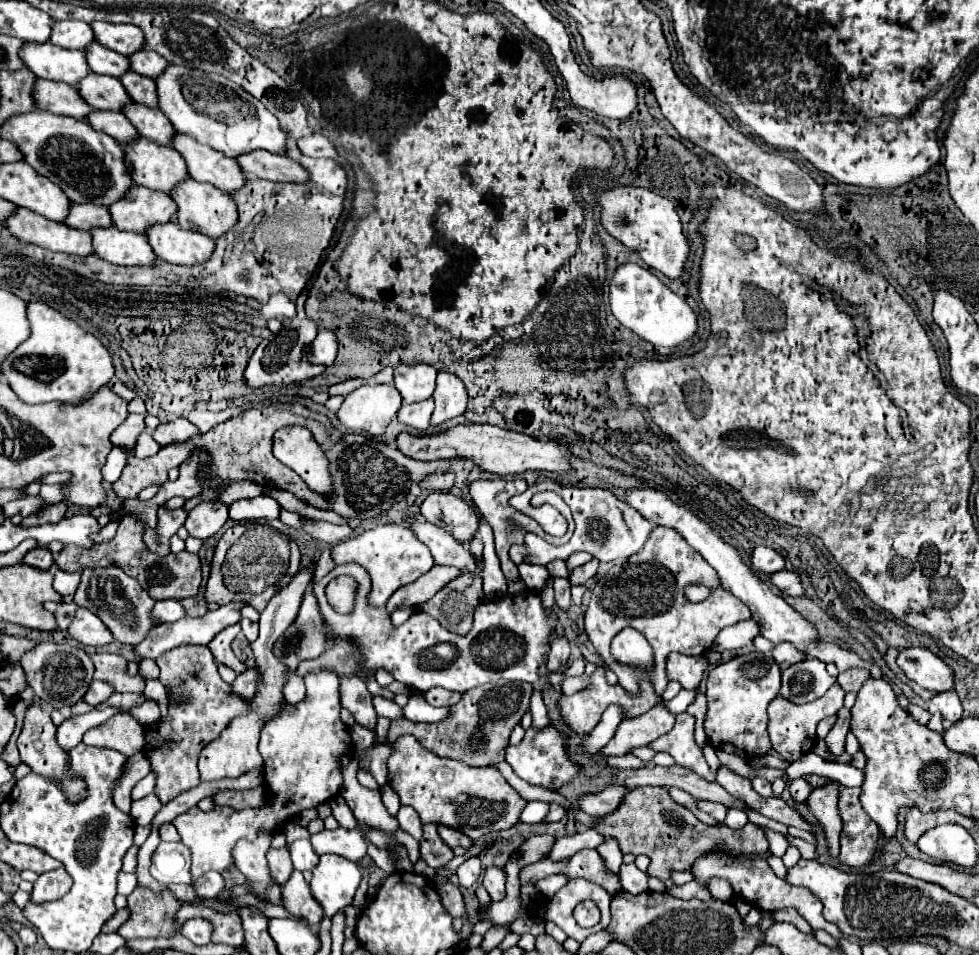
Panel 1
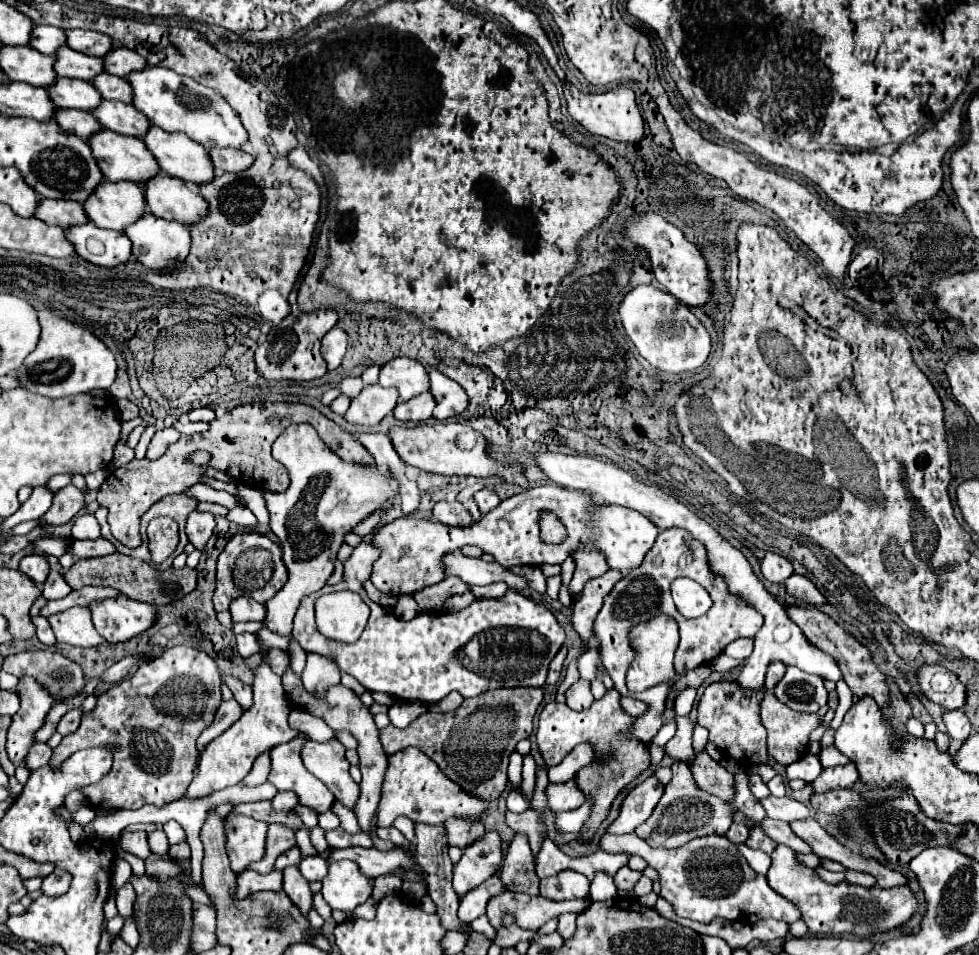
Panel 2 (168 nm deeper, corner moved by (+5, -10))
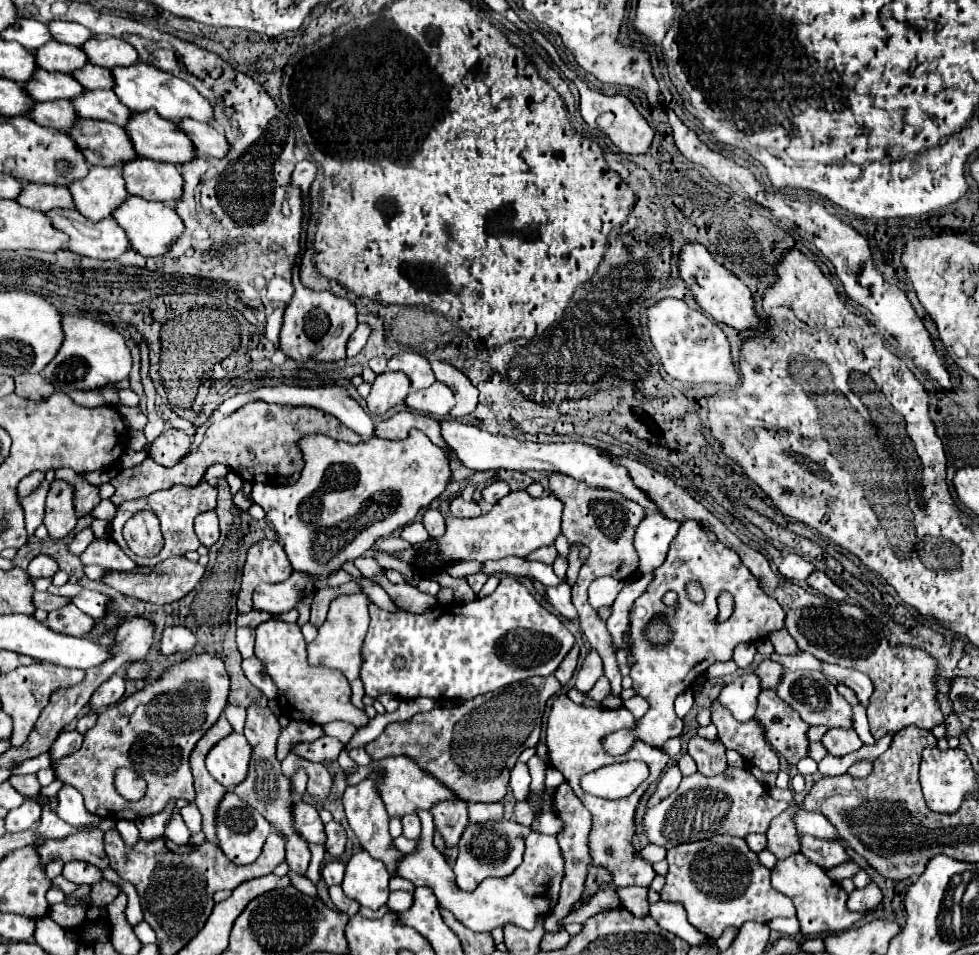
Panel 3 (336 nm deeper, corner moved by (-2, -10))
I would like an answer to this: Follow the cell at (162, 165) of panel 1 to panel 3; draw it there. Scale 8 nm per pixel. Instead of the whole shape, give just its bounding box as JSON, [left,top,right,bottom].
[70,118,138,168]

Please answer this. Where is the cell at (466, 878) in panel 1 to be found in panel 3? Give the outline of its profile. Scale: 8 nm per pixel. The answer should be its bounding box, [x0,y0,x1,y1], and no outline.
[454,820,532,892]

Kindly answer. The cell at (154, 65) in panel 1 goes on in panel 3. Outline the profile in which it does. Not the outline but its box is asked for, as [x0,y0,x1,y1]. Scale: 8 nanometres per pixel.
[82,38,138,70]

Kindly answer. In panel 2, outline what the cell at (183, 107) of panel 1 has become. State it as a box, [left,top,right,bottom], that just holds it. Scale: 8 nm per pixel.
[91,66,247,148]

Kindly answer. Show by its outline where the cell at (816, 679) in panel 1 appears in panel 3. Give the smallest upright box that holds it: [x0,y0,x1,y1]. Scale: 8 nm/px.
[776,670,852,728]

